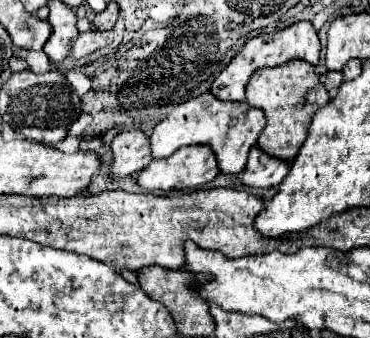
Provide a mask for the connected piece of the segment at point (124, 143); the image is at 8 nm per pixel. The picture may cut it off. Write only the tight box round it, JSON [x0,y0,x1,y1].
[111,129,153,177]

